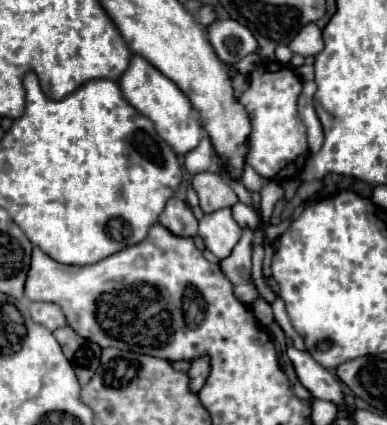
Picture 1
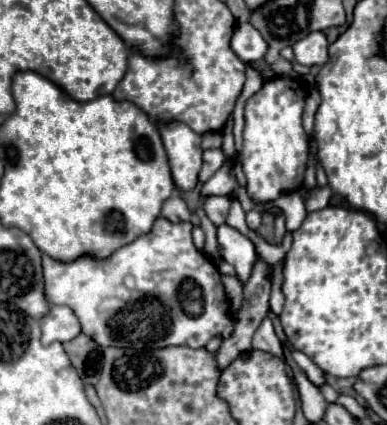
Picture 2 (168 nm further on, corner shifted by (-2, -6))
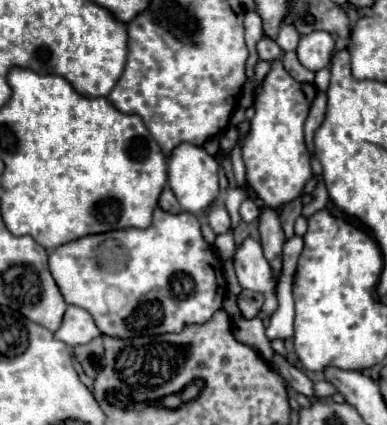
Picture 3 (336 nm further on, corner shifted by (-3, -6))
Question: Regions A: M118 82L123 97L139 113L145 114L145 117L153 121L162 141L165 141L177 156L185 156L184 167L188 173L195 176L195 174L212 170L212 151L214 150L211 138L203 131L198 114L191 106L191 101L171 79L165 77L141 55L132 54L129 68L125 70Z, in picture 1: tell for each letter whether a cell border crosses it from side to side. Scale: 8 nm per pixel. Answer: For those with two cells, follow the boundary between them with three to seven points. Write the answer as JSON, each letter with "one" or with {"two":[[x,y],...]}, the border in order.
{"A":{"two":[[203,131],[196,147],[185,156]]}}

